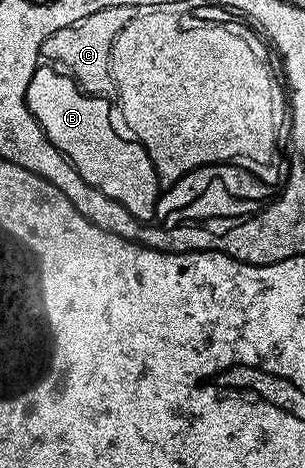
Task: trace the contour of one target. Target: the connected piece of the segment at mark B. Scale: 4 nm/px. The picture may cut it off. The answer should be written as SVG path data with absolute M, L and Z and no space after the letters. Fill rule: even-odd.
M53 65L38 66L27 85L25 98L45 136L68 157L70 166L76 168L85 183L107 193L109 199L119 201L139 222L147 223L157 215L157 170L143 144L129 137L123 139L113 128L109 101L87 94L70 75Z

